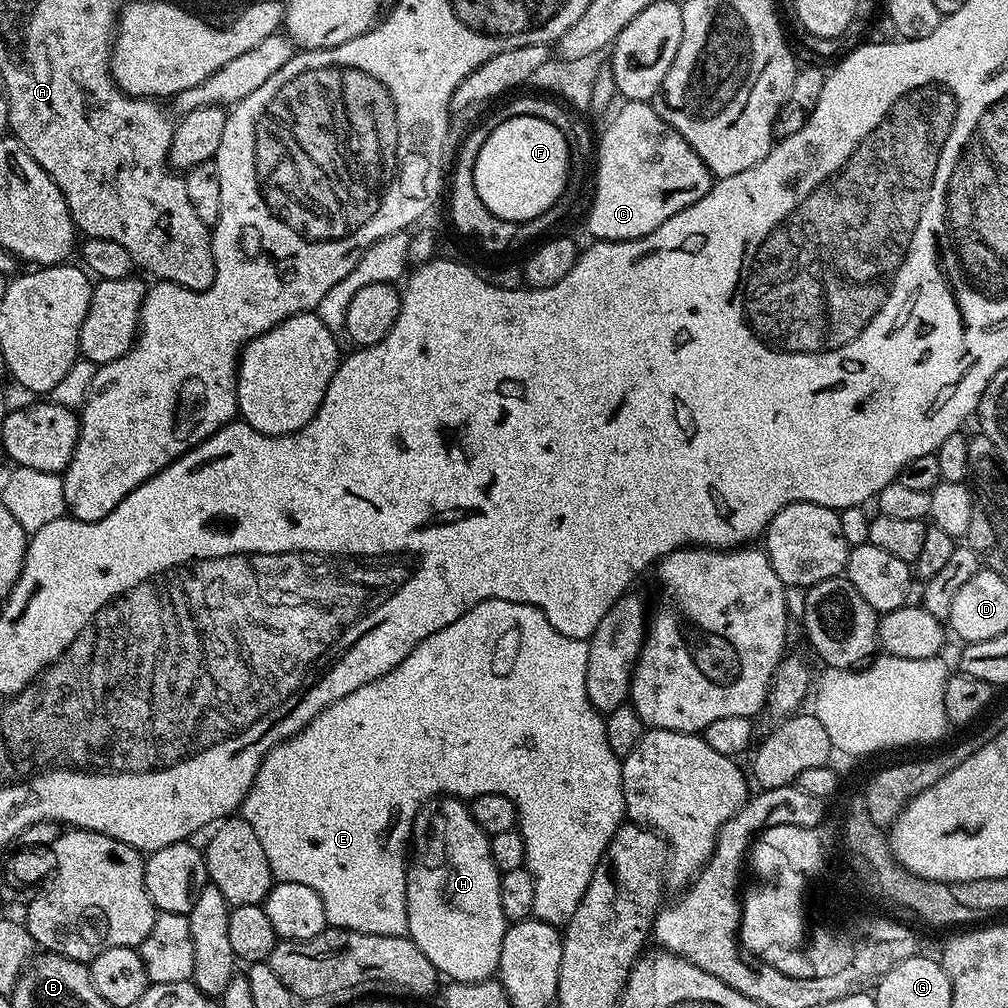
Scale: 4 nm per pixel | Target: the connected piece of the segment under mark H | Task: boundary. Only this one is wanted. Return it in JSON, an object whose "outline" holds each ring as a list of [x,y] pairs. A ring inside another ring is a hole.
{"outline":[[[442,796],[435,800],[429,800],[421,807],[412,824],[410,837],[410,859],[407,861],[408,877],[406,878],[406,902],[408,903],[408,936],[416,943],[418,950],[430,958],[430,962],[436,968],[441,977],[449,976],[449,981],[458,984],[477,984],[483,980],[491,980],[500,971],[500,959],[502,958],[502,938],[508,928],[509,921],[502,914],[502,894],[500,893],[500,878],[502,873],[495,866],[495,860],[491,854],[491,839],[487,832],[483,832],[472,821],[468,812],[468,805],[463,799],[455,796]]]}

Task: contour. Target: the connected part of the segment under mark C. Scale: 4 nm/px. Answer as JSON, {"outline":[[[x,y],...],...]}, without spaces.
{"outline":[[[624,100],[621,105],[621,108],[616,112],[616,117],[605,126],[604,133],[598,136],[598,151],[594,156],[594,168],[596,164],[596,197],[593,198],[592,209],[588,212],[588,232],[596,240],[636,240],[639,236],[650,234],[654,230],[658,230],[658,226],[662,226],[662,222],[666,222],[666,218],[674,218],[674,214],[686,210],[686,206],[701,200],[711,190],[714,183],[713,174],[706,166],[706,162],[702,162],[702,158],[698,158],[698,154],[690,146],[690,142],[686,142],[686,138],[682,138],[682,134],[678,134],[678,130],[671,128],[660,117],[660,113],[655,107],[651,108],[653,105],[649,101]]]}

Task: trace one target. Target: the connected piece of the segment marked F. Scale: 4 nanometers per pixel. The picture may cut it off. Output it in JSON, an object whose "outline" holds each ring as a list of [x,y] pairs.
{"outline":[[[515,116],[499,123],[478,150],[474,186],[490,214],[509,222],[529,222],[563,197],[569,173],[568,138],[541,116]]]}

